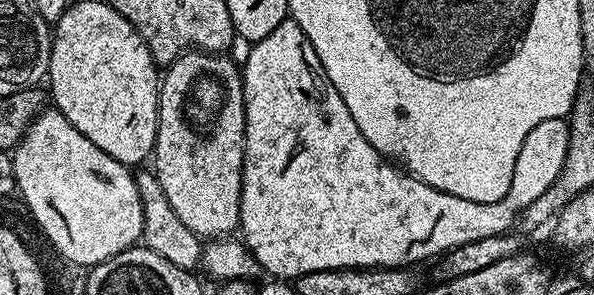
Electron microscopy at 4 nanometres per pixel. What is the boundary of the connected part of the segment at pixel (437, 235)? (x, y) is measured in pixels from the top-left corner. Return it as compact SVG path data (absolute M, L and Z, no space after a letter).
M287 19L280 23L280 27L276 27L276 31L272 31L272 35L268 35L264 39L253 42L249 46L250 54L246 57L246 65L241 66L242 70L242 86L244 87L244 115L246 116L246 146L244 147L244 167L242 168L242 190L240 191L240 219L238 220L240 226L240 237L244 242L247 249L258 262L260 267L274 279L297 279L303 277L306 273L312 271L328 271L329 269L400 269L403 267L417 266L417 261L426 261L429 257L432 259L443 255L454 248L460 247L472 240L486 239L488 236L500 236L502 234L509 234L515 228L515 221L521 215L526 207L531 206L536 199L540 199L540 195L544 191L548 191L555 183L556 177L560 175L561 168L564 167L565 153L568 151L568 143L570 139L569 129L570 123L567 118L561 117L560 119L544 119L544 123L536 123L536 127L532 127L532 131L528 131L528 135L524 139L524 147L522 148L521 155L516 159L516 171L514 172L514 182L508 191L508 195L504 195L504 199L500 199L496 203L472 203L468 199L460 199L456 195L448 195L444 191L434 189L428 183L424 183L415 177L409 171L403 171L397 164L391 163L382 154L376 151L376 147L372 147L372 143L368 143L368 139L364 139L364 135L360 131L360 127L356 127L356 119L352 119L352 111L348 111L348 107L344 107L344 99L340 99L340 91L336 91L336 87L332 87L332 83L328 79L328 75L324 71L324 67L320 63L320 55L316 55L316 47L312 47L312 43L308 43L308 35L304 35L304 31L299 27L293 19Z

